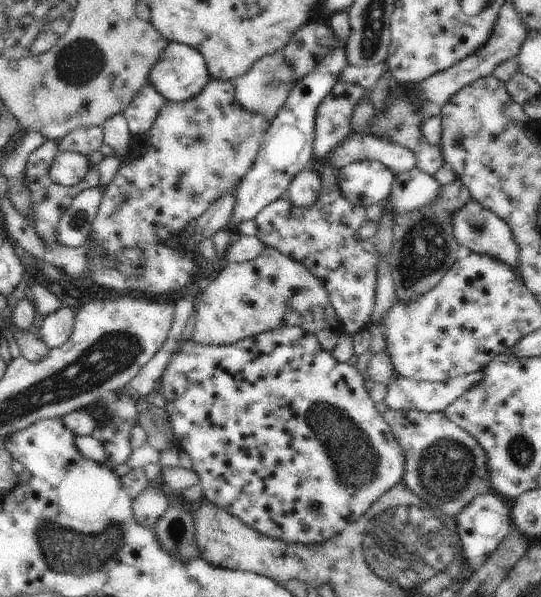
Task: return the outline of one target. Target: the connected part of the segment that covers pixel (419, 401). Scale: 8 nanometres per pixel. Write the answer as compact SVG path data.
M483 370L440 382L420 382L394 375L382 402L390 410L415 408L424 412L443 412L452 401L481 383L484 377Z

